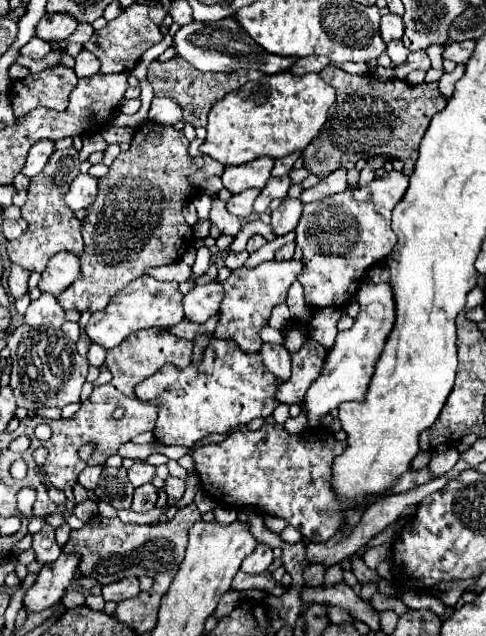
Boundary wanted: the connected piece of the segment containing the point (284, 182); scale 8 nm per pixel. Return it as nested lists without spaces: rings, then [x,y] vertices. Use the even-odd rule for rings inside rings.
[[[283,175],[283,177],[271,177],[267,181],[267,185],[261,189],[259,197],[255,199],[255,207],[253,207],[255,213],[267,211],[267,207],[269,207],[269,203],[273,199],[285,199],[289,187],[291,187],[291,181],[289,181],[287,175]]]

